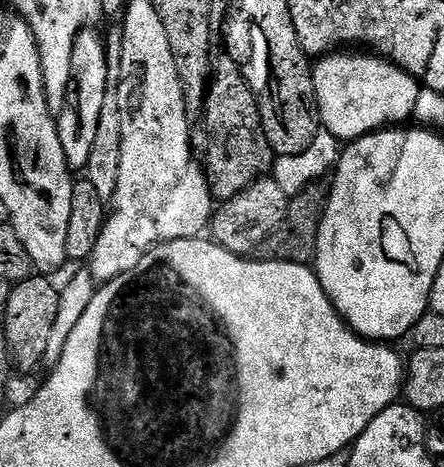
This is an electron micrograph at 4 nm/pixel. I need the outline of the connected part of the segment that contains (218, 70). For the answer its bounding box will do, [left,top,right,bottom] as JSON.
[204,60,276,203]

